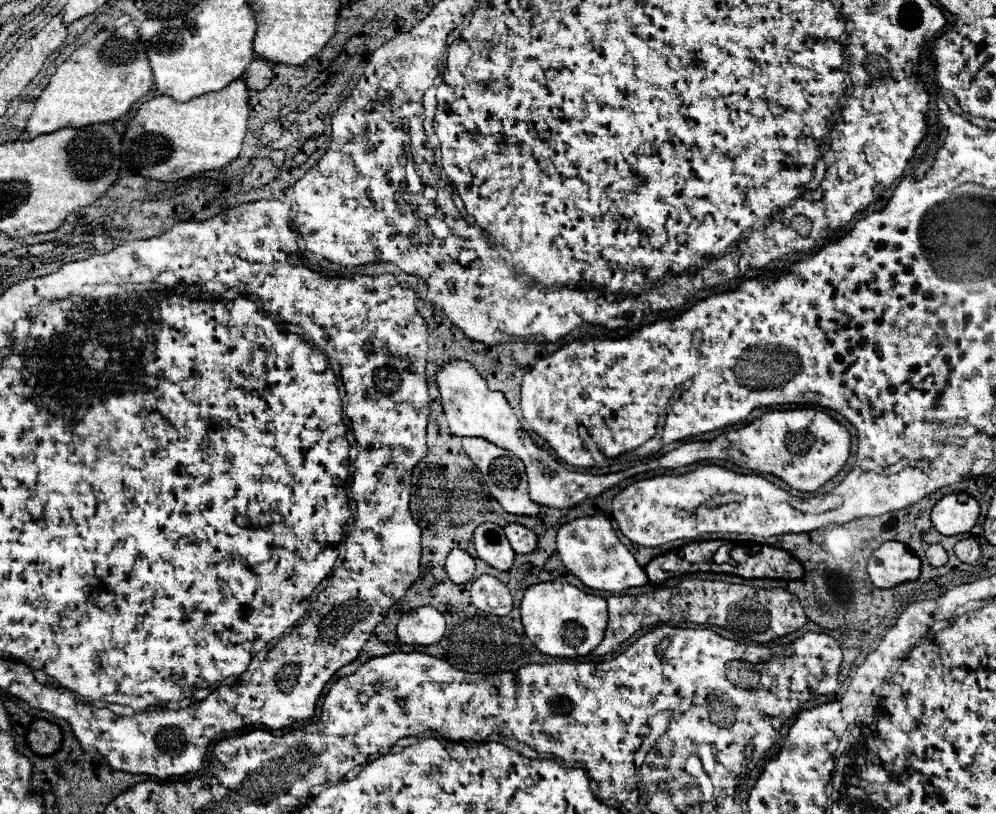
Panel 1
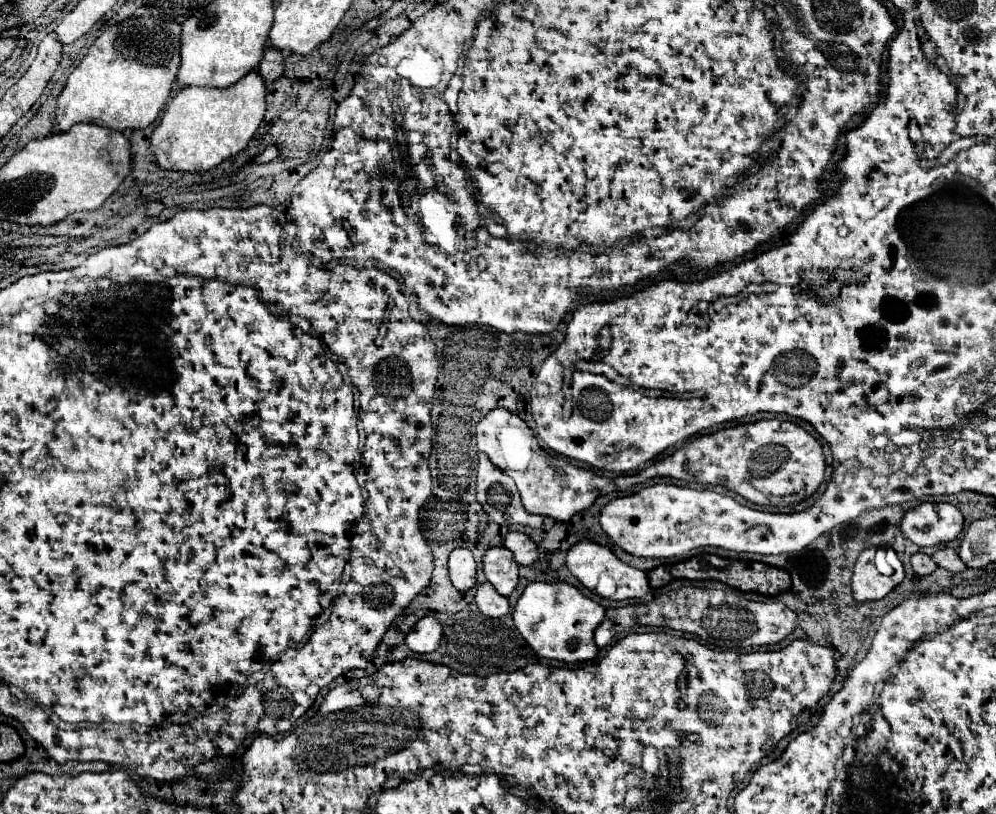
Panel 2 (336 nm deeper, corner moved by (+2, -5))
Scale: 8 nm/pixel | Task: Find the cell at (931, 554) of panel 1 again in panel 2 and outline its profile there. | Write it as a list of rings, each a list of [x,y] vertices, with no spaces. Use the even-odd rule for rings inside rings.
[[[915,553],[911,557],[911,565],[913,565],[917,575],[929,575],[929,573],[933,573],[937,569],[937,565],[933,563],[933,559],[927,553]]]

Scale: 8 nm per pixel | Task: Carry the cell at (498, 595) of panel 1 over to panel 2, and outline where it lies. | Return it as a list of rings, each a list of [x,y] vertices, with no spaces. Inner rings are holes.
[[[483,583],[477,587],[475,603],[485,617],[503,617],[509,613],[507,597],[499,595],[491,583]]]

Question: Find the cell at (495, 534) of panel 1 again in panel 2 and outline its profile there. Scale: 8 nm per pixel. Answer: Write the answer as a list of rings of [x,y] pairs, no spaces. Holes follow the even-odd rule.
[[[503,545],[491,547],[485,551],[485,557],[483,557],[485,577],[501,595],[507,597],[515,589],[517,577],[519,577],[517,569],[519,565],[515,563],[513,553]]]

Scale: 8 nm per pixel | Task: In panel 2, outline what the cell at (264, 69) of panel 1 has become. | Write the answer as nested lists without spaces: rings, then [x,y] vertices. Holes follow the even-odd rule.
[[[269,47],[259,63],[259,75],[263,77],[263,81],[271,83],[275,79],[279,79],[283,73],[283,53],[279,49]]]

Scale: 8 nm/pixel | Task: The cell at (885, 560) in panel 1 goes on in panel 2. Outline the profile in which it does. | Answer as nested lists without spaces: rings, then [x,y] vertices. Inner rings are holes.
[[[887,547],[887,557],[889,557],[889,563],[891,567],[895,569],[895,573],[891,577],[887,575],[881,575],[873,563],[875,559],[875,549],[865,549],[857,563],[855,563],[855,569],[853,569],[853,583],[851,583],[851,589],[853,589],[853,597],[857,601],[877,601],[877,599],[883,599],[889,591],[893,591],[901,581],[903,581],[903,563],[899,561],[897,553],[893,549]]]

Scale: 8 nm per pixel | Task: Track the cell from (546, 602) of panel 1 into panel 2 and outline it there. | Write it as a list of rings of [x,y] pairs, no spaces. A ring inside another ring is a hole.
[[[529,583],[519,597],[513,621],[523,639],[533,647],[533,651],[547,659],[559,659],[563,663],[591,661],[597,655],[593,641],[593,631],[603,621],[605,609],[585,597],[575,585],[569,583]]]

